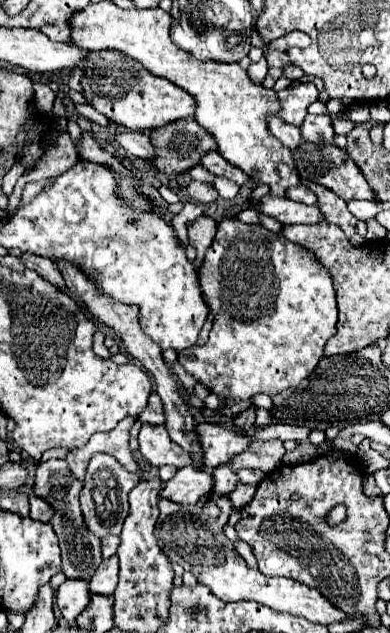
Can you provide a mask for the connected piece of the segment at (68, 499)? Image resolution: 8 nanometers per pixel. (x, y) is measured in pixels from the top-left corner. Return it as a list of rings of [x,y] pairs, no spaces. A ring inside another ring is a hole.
[[[48,460],[40,462],[36,470],[36,484],[34,484],[34,494],[48,500],[54,508],[54,516],[50,520],[62,548],[62,572],[66,578],[72,580],[90,580],[98,566],[102,564],[102,550],[100,550],[100,538],[92,536],[88,528],[84,528],[84,516],[80,512],[80,502],[78,494],[82,490],[82,482],[76,480],[64,460]]]

